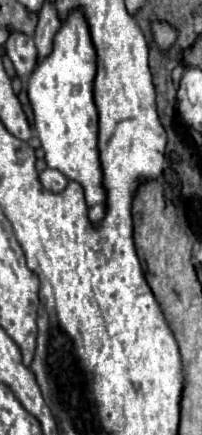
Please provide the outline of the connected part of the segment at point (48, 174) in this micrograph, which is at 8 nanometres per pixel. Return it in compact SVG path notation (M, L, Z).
M46 168L42 174L40 174L40 182L44 188L52 190L52 192L62 192L68 184L68 178L60 172L60 170L52 170L52 168Z

